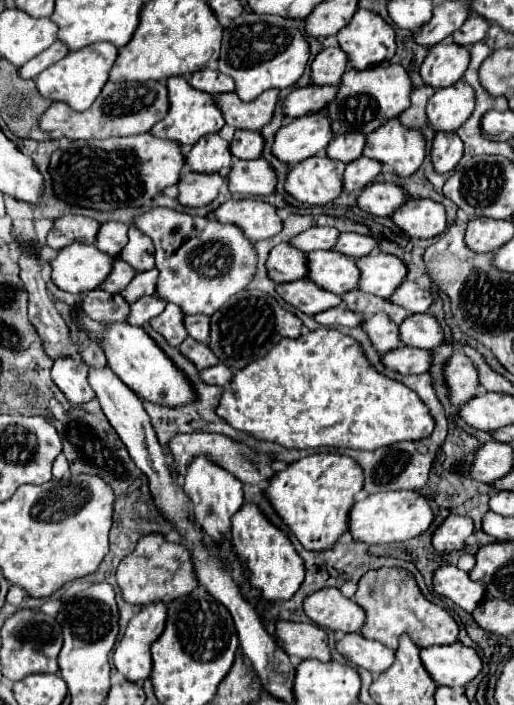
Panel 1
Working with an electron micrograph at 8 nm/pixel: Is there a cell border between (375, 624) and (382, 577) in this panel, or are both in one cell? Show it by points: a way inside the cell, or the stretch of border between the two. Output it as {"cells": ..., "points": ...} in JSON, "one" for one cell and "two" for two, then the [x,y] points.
{"cells":"one","points":[[380,601]]}

